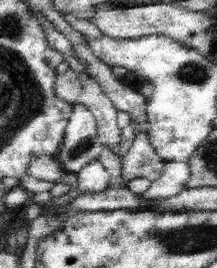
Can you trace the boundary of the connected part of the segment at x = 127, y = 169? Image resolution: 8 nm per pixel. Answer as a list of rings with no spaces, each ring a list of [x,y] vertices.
[[[131,122],[131,126],[134,126],[136,136],[131,148],[121,157],[122,180],[127,183],[133,178],[147,178],[153,182],[163,172],[166,162],[157,156],[141,125]]]

